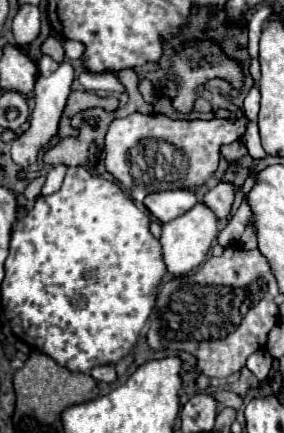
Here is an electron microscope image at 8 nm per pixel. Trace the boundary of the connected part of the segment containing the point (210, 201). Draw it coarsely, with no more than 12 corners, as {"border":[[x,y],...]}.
{"border":[[219,183],[201,201],[225,219],[231,209],[235,187]]}

